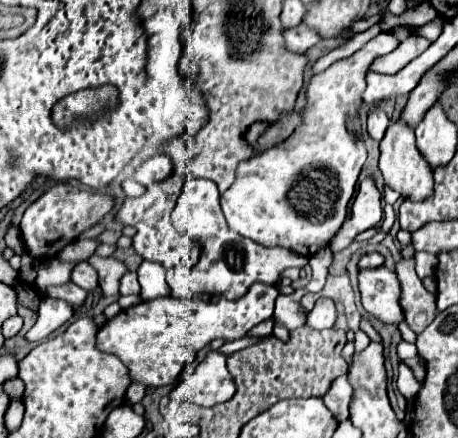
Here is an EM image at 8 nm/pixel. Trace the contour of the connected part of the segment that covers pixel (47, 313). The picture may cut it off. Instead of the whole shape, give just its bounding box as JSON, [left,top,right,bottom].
[26,297,74,341]

